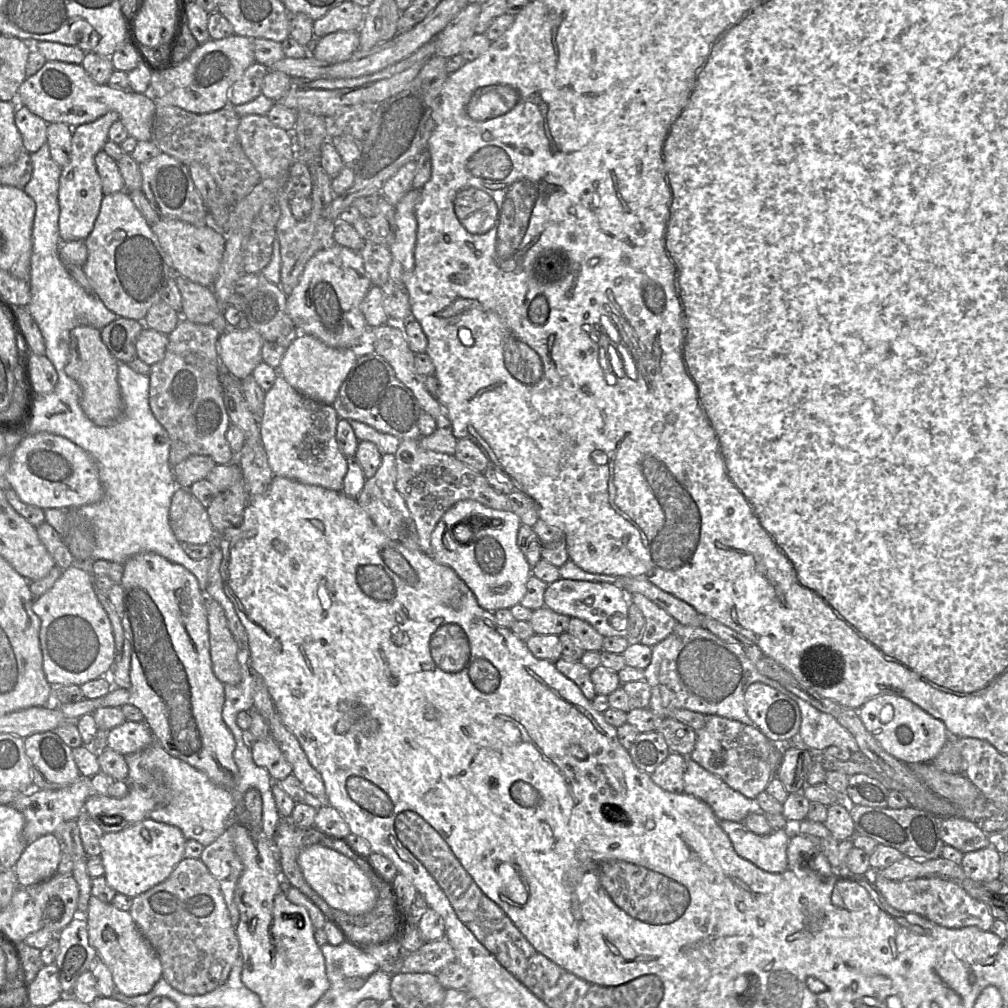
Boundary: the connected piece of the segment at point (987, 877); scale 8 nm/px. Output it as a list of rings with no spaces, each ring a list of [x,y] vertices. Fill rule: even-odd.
[[[991,845],[977,851],[965,853],[961,867],[973,881],[994,881],[1001,872],[1001,854]]]

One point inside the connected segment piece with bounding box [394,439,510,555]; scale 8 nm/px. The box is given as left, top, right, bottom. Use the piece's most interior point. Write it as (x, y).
(430, 482)

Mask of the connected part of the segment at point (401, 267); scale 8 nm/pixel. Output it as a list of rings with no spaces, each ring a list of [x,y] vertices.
[[[413,188],[395,206],[396,237],[389,246],[392,255],[389,277],[397,285],[404,284],[404,275],[413,271],[415,266],[418,229],[415,209],[420,196],[421,189]]]

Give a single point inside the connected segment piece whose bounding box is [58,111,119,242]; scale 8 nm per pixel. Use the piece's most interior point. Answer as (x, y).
(80, 194)

